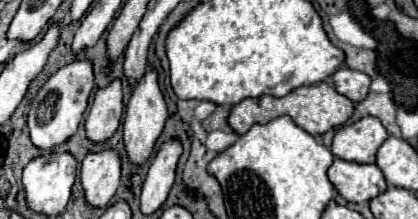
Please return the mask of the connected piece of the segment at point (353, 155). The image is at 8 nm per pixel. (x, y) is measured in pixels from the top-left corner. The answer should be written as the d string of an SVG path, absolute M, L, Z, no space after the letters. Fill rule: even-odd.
M366 117L336 129L330 149L338 159L354 163L374 163L376 151L386 139L388 131L384 129L384 125L374 117Z

